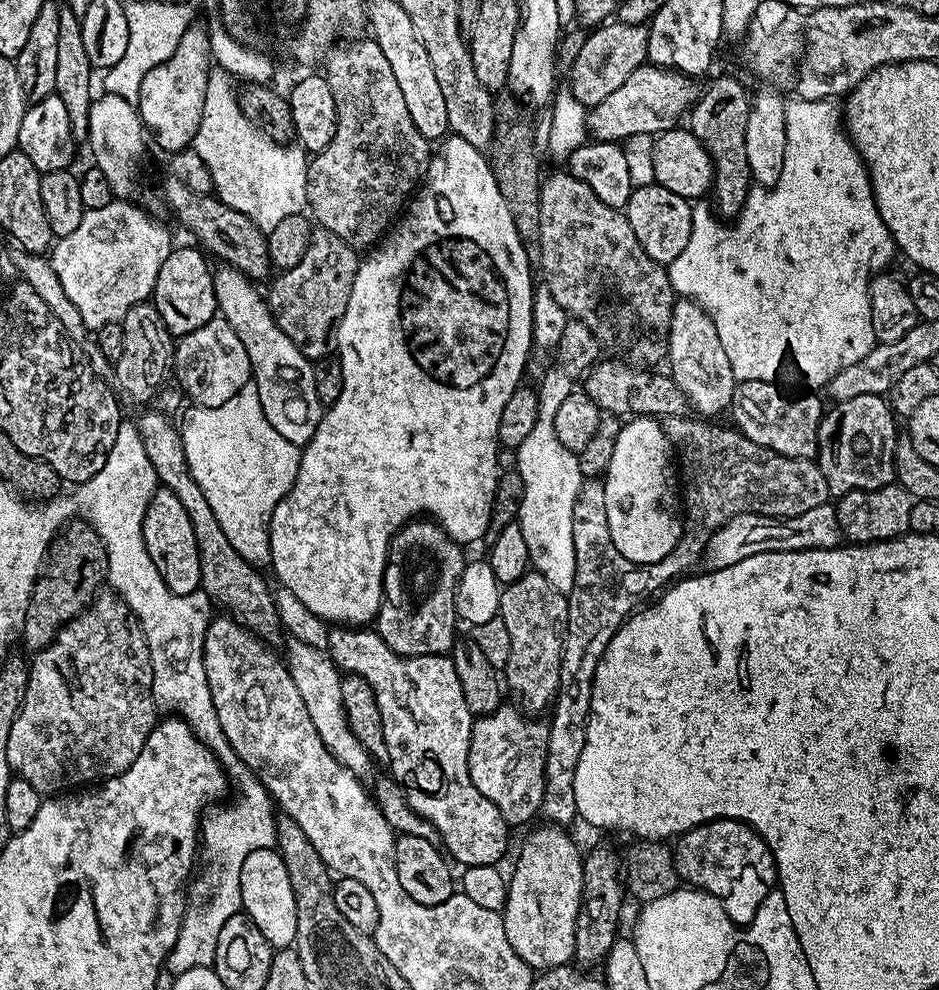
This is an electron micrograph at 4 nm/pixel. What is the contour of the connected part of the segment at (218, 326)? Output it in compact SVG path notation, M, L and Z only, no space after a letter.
M213 318L206 326L198 326L198 330L179 337L175 345L174 376L180 379L179 387L187 399L188 396L192 399L193 405L202 408L222 406L222 402L230 402L230 398L252 380L246 346L238 342L238 334L230 330L223 318Z

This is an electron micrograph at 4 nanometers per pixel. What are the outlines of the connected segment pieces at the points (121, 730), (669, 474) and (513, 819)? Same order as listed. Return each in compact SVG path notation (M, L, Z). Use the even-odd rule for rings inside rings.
M111 590L101 591L83 612L80 612L70 622L66 622L62 626L62 630L58 630L58 634L54 638L54 642L50 642L50 646L46 646L41 652L35 653L31 659L28 669L26 698L22 698L18 718L14 722L14 726L10 726L10 743L6 745L6 754L10 754L10 766L13 773L19 779L30 782L30 786L34 786L34 790L38 790L41 797L44 798L51 798L73 786L84 786L89 782L103 782L109 776L122 775L132 765L134 758L138 758L138 754L142 754L142 746L146 746L146 738L150 738L150 734L155 730L158 723L158 709L156 700L152 696L150 650L144 637L144 631L140 629L136 615L128 609L128 603L121 600Z
M634 416L621 427L610 466L603 477L606 490L606 522L610 522L610 538L618 546L618 554L630 562L656 564L680 541L682 531L682 500L678 495L678 468L674 463L674 449L664 433L663 423L655 416Z
M501 706L488 716L473 719L468 773L472 785L498 806L498 814L502 814L509 826L531 825L542 802L548 726L543 719L526 718L519 707L511 707Z

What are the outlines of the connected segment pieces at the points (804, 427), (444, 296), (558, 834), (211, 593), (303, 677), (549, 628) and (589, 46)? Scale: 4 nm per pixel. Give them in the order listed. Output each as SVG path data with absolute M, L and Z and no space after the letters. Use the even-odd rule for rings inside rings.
M741 380L734 390L730 415L736 419L735 427L746 438L750 438L750 442L772 448L783 456L811 460L820 447L820 423L826 404L816 394L787 396L783 390L783 387L770 380Z
M455 134L445 136L439 141L437 148L440 149L437 152L435 149L428 161L428 171L415 197L416 205L407 209L408 217L406 212L403 219L395 225L396 232L395 228L389 231L382 243L373 247L359 261L350 300L336 325L334 335L334 348L342 366L342 394L338 394L336 401L327 405L324 417L318 422L318 430L314 430L314 438L303 445L294 486L290 486L282 502L274 506L274 514L268 527L272 555L270 568L271 571L276 571L278 584L290 590L308 610L332 626L368 626L375 621L380 612L380 603L384 600L388 547L396 531L405 524L425 516L444 528L446 534L450 534L450 538L454 538L462 546L469 546L475 540L483 541L490 522L498 479L498 418L502 418L502 406L506 406L510 394L521 387L520 375L528 364L528 351L533 351L534 348L534 281L532 282L532 272L528 269L528 250L525 241L516 233L514 218L510 218L510 210L506 206L506 198L502 198L502 190L498 190L489 157L481 149L470 146L466 138ZM508 252L516 252L516 264Z
M560 826L533 827L528 841L520 848L520 857L512 868L512 876L507 877L508 897L504 903L504 925L506 938L517 954L530 965L533 970L557 968L569 963L575 957L574 926L578 918L578 906L582 898L582 882L584 881L584 862L582 852L576 849L576 844L567 836Z
M163 411L160 412L142 413L140 420L138 419L138 427L144 441L146 458L150 458L150 466L154 466L157 481L177 495L190 517L190 526L194 526L194 542L198 542L200 588L210 597L213 605L220 607L221 604L224 607L221 609L231 613L261 640L272 642L282 632L273 589L256 573L259 571L253 565L247 564L242 554L234 550L234 546L230 546L226 534L222 534L222 526L218 526L218 518L214 518L214 510L210 510L210 502L206 502L202 486L198 486L198 482L194 482L194 474L190 474L180 428L172 425L163 416Z
M289 639L287 643L288 649L282 652L282 659L288 666L290 678L294 678L294 687L298 689L298 694L306 705L310 722L314 722L314 730L318 730L326 750L330 750L332 757L341 766L349 768L355 776L367 778L372 772L374 760L362 746L362 742L358 742L358 738L348 728L344 705L340 702L342 698L340 669L333 664L331 655L308 645L306 641Z
M535 570L525 572L524 576L513 584L503 585L499 593L498 615L502 622L506 622L506 630L510 634L506 688L516 695L515 703L525 713L547 713L556 698L567 609L567 595L556 590L542 573Z
M605 22L589 32L592 33L576 52L570 85L572 96L585 106L602 102L602 98L614 94L614 90L618 90L618 86L648 60L648 29L645 25Z

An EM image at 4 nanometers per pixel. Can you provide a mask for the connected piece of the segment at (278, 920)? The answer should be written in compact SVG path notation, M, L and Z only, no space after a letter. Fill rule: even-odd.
M263 848L248 854L239 875L239 889L242 890L241 909L262 931L268 944L275 949L291 947L297 936L297 907L293 890L290 889L290 878L279 851Z

